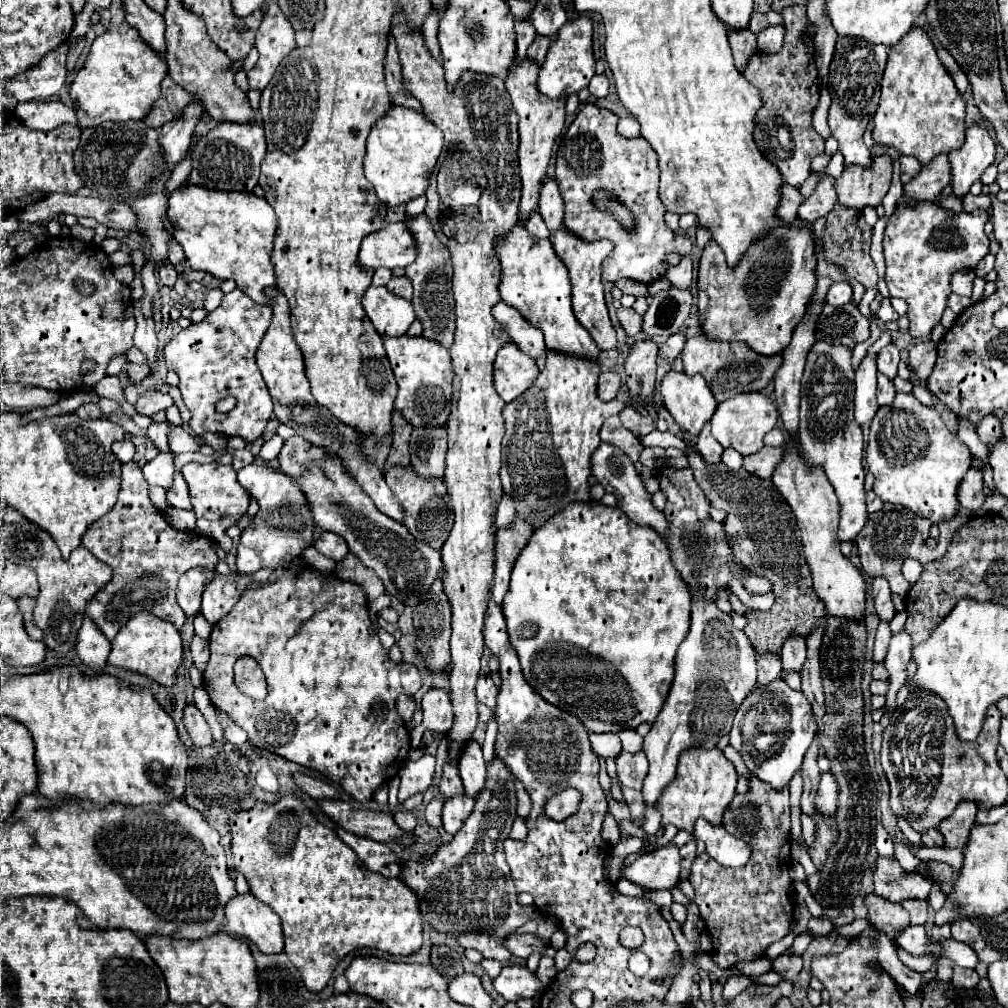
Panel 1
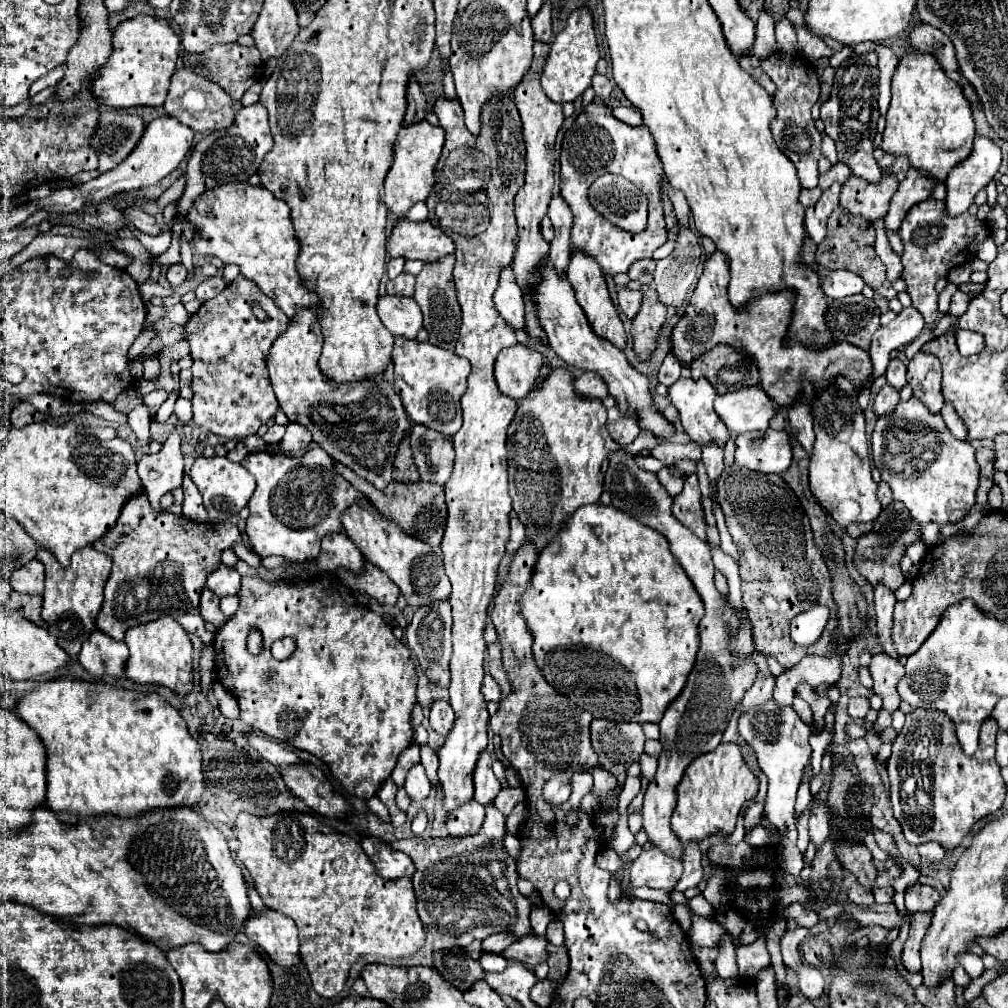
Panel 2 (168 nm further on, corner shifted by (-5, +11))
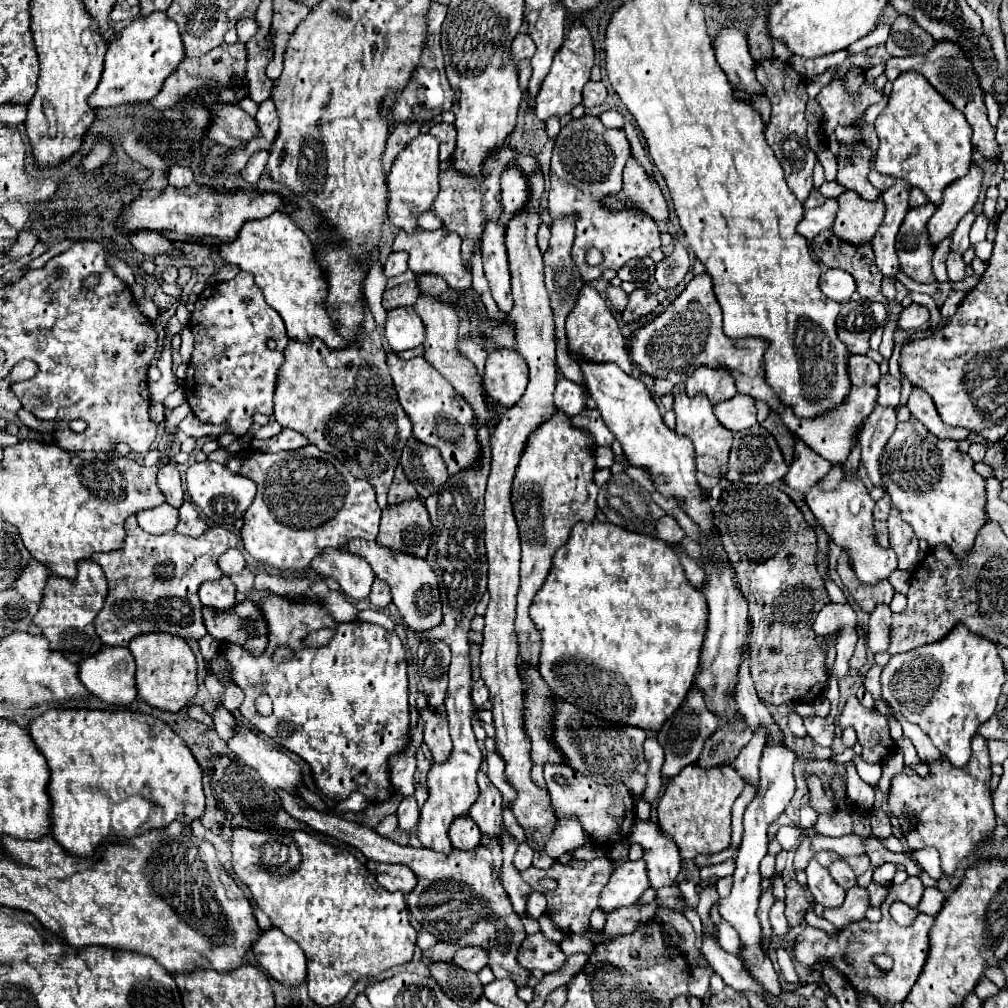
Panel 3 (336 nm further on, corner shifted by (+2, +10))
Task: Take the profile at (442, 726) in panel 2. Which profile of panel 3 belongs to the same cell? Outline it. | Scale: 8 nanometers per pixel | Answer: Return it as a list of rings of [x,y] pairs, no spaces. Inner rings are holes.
[[[426,708],[422,712],[422,720],[424,720],[424,742],[428,744],[428,748],[434,756],[434,762],[444,762],[452,750],[446,716],[440,710]]]

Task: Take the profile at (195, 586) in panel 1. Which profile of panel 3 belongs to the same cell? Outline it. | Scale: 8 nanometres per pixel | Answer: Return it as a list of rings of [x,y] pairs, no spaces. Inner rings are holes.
[[[250,600],[228,608],[228,612],[216,612],[214,608],[202,608],[208,634],[218,642],[234,642],[248,650],[252,656],[260,656],[268,644],[268,630],[262,612]]]

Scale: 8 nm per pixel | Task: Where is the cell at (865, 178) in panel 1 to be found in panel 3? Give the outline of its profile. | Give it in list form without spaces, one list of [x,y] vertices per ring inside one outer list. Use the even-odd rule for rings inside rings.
[[[842,192],[838,196],[838,214],[832,232],[850,244],[866,244],[876,234],[884,218],[882,200],[860,200],[858,192]]]

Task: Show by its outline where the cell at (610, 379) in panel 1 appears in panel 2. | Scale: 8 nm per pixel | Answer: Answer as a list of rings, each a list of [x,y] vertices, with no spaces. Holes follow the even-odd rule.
[[[581,373],[581,375],[575,377],[573,387],[575,387],[575,393],[583,399],[603,399],[603,397],[607,397],[607,389],[603,387],[603,381],[599,379],[599,375]]]

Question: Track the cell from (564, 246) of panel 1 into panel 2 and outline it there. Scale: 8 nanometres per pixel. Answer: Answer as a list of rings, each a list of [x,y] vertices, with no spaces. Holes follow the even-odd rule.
[[[573,253],[573,259],[571,259],[569,269],[567,269],[567,281],[571,283],[571,287],[575,291],[575,299],[581,305],[581,309],[583,309],[583,313],[585,313],[585,317],[587,317],[591,329],[593,329],[593,333],[599,335],[601,339],[607,339],[615,347],[625,349],[625,345],[627,345],[627,333],[623,329],[623,323],[619,319],[617,309],[613,307],[613,301],[611,301],[609,291],[607,291],[605,277],[599,271],[599,265],[595,263],[595,259],[591,259],[589,255]]]

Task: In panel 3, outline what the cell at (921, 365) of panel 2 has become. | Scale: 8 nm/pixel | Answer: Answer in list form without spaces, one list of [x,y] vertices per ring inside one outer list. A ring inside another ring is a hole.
[[[912,388],[912,394],[908,398],[908,408],[912,412],[914,418],[918,418],[932,434],[936,434],[938,438],[952,438],[952,440],[960,440],[960,438],[968,438],[972,432],[968,432],[968,428],[952,428],[946,426],[940,420],[940,414],[936,412],[936,406],[932,404],[932,398],[922,390],[922,388]]]

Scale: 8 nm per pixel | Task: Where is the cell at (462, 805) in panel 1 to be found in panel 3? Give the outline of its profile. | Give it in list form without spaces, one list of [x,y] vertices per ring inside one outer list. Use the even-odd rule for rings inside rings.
[[[460,816],[460,820],[454,820],[448,836],[452,840],[452,846],[460,850],[476,848],[480,844],[480,828],[476,828],[476,822],[470,816]]]

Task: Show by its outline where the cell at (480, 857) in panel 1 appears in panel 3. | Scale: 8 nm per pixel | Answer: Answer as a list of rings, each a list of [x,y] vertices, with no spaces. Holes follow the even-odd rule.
[[[280,792],[284,810],[300,820],[312,826],[314,830],[334,836],[354,848],[358,848],[368,860],[376,862],[388,862],[388,864],[404,864],[408,866],[416,878],[418,884],[408,894],[408,910],[410,914],[422,924],[422,928],[430,934],[434,934],[438,940],[454,942],[460,946],[482,946],[488,950],[488,966],[496,972],[500,978],[512,978],[518,986],[528,984],[528,970],[518,966],[516,956],[522,940],[526,938],[524,924],[518,916],[518,912],[512,908],[512,902],[502,888],[492,862],[478,854],[476,850],[458,850],[452,848],[448,856],[442,852],[432,852],[432,848],[414,848],[414,846],[402,846],[398,842],[392,842],[378,832],[358,824],[348,822],[338,816],[322,814],[310,808],[302,798],[296,798],[288,792]],[[450,874],[462,874],[462,880],[450,880]]]

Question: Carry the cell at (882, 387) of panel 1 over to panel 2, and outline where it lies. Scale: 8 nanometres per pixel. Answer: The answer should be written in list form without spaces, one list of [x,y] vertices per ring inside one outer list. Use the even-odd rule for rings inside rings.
[[[883,385],[883,389],[875,395],[875,401],[873,401],[873,411],[875,411],[875,417],[881,419],[885,415],[891,415],[895,411],[899,403],[899,391],[895,391],[893,387],[887,387]]]

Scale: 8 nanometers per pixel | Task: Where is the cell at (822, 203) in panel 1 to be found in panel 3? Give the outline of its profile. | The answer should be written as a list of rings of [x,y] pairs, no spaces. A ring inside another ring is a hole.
[[[826,198],[826,202],[814,210],[806,210],[804,220],[798,224],[798,234],[808,238],[808,242],[814,240],[822,230],[830,228],[838,210],[838,200],[836,198]]]

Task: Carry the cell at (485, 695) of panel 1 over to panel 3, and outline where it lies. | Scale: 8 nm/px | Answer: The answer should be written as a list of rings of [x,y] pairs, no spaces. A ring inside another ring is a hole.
[[[482,678],[476,680],[474,686],[472,686],[472,700],[474,700],[474,704],[478,708],[482,708],[482,704],[488,700],[488,688],[486,688],[486,684],[484,684]]]

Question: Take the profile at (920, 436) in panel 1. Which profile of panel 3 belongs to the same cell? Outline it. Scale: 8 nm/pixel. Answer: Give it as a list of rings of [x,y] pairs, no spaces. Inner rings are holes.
[[[916,418],[898,422],[884,446],[880,468],[884,468],[884,490],[900,510],[902,520],[914,528],[918,540],[926,540],[930,546],[948,544],[960,558],[972,550],[974,538],[986,522],[986,486],[974,470],[972,458],[960,452],[954,440],[932,436]]]

